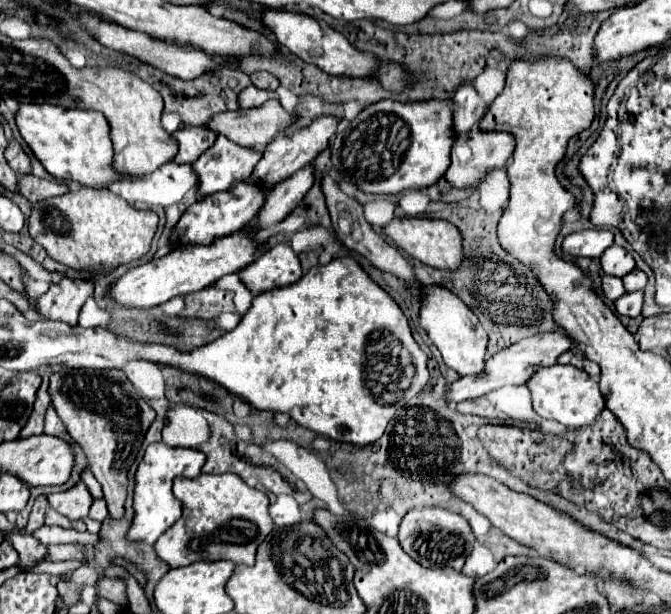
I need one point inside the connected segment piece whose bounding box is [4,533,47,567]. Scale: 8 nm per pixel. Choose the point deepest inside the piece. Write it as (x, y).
(30, 551)

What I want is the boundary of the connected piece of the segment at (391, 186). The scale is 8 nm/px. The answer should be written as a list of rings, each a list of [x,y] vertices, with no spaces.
[[[381,99],[377,103],[371,103],[367,105],[353,121],[347,121],[347,123],[341,123],[337,133],[333,135],[331,139],[331,173],[337,173],[343,181],[347,183],[353,183],[357,189],[365,191],[365,193],[373,193],[373,195],[397,195],[397,193],[403,193],[407,189],[427,189],[431,185],[435,185],[447,171],[449,167],[449,153],[451,153],[451,145],[453,145],[453,115],[451,115],[451,105],[453,101],[437,101],[437,99],[431,99],[431,101],[415,101],[415,103],[399,103],[399,101],[393,101],[393,99]]]

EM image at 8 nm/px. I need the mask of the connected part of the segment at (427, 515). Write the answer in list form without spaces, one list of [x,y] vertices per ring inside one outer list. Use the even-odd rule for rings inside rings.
[[[427,507],[427,509],[413,509],[403,517],[403,523],[399,527],[397,535],[401,547],[409,557],[413,557],[419,565],[431,567],[431,569],[455,569],[461,571],[465,559],[469,557],[473,549],[473,531],[465,517],[451,513],[447,509]]]

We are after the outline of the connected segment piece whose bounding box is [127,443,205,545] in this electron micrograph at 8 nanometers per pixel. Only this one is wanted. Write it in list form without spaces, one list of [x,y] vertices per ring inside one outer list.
[[[153,443],[147,447],[143,461],[135,473],[135,493],[133,493],[133,509],[135,517],[127,531],[127,541],[145,541],[153,545],[161,533],[165,533],[179,517],[181,517],[181,503],[173,497],[171,485],[177,475],[193,479],[201,473],[205,465],[205,455],[197,449],[183,449],[183,447],[167,447],[165,443]]]

